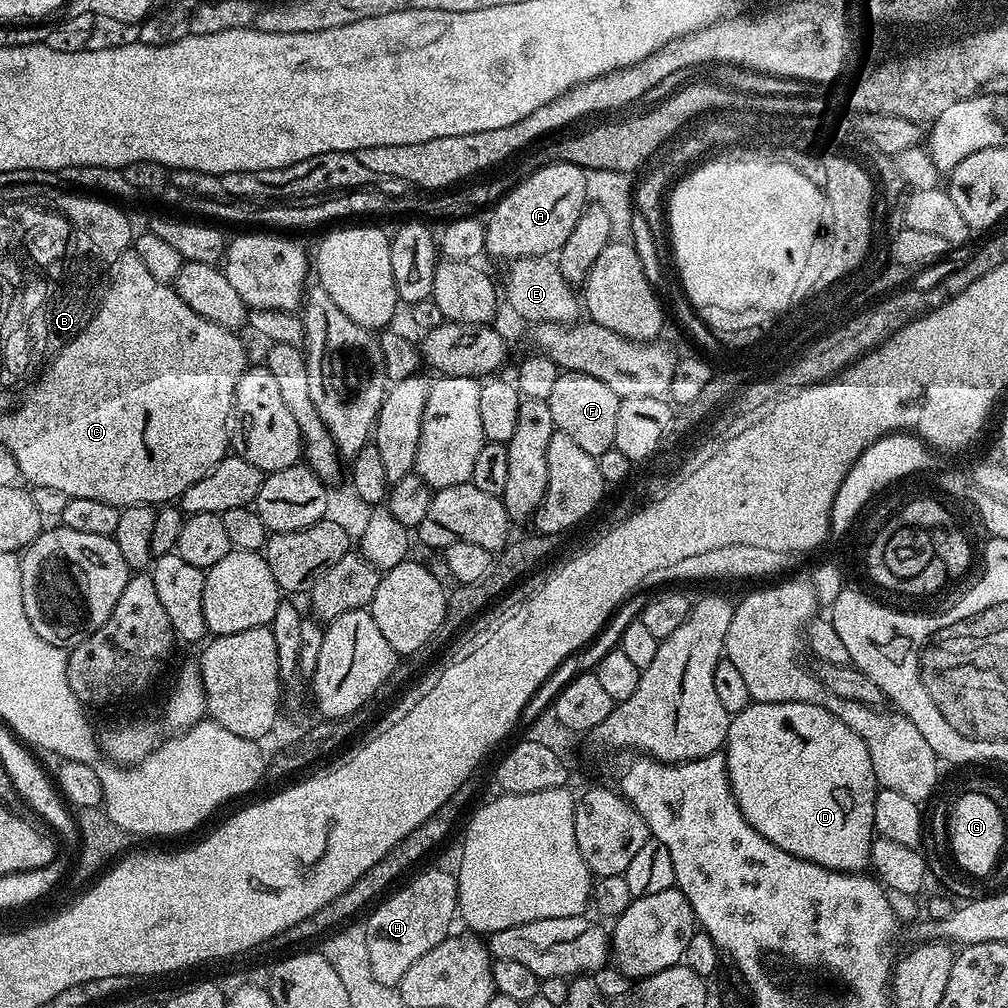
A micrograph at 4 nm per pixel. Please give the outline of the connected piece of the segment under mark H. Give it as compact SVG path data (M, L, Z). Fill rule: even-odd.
M428 868L420 872L405 888L393 896L385 895L380 905L363 921L369 950L370 970L374 979L391 986L399 985L402 974L434 946L447 940L453 931L452 919L458 916L456 878L444 868Z

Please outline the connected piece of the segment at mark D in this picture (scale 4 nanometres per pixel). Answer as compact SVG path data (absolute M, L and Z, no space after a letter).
M766 702L765 704L751 703L746 710L742 710L732 717L728 742L726 745L726 759L728 762L728 781L732 787L734 798L740 807L740 813L774 846L786 850L803 860L814 862L818 866L826 866L832 872L859 872L863 873L869 867L872 859L872 842L876 827L874 826L874 802L878 785L874 766L870 762L870 750L866 750L866 742L846 722L842 722L833 712L828 711L820 704L806 702Z

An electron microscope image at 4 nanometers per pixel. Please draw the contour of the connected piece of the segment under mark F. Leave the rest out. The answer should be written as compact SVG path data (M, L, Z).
M564 370L550 389L547 401L556 431L570 437L579 448L586 450L586 454L599 458L606 454L606 450L616 447L621 399L610 386L606 386L606 382L598 382L598 378L590 378L590 374Z

